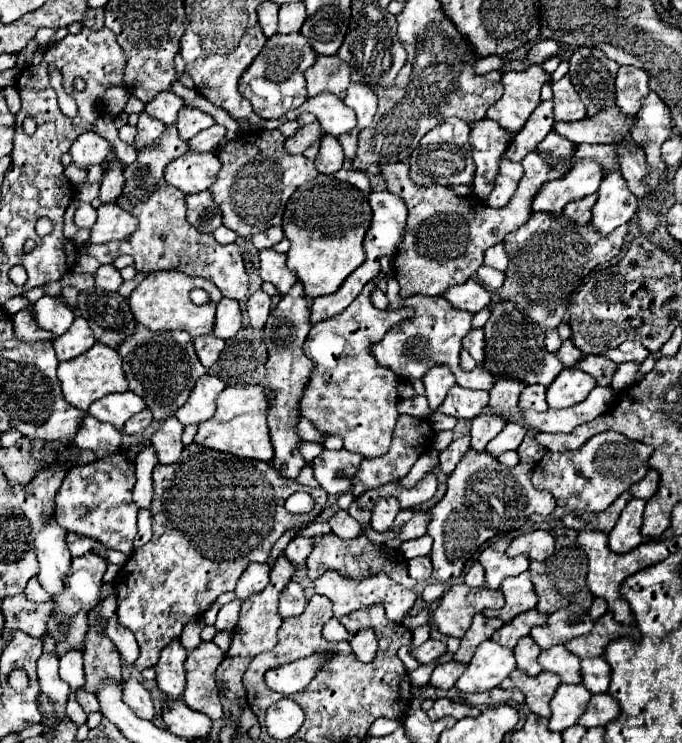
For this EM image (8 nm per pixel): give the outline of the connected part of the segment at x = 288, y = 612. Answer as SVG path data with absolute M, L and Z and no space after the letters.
M290 582L284 592L280 594L280 616L282 618L290 618L290 616L298 616L306 606L306 598L304 592L300 588L298 582Z

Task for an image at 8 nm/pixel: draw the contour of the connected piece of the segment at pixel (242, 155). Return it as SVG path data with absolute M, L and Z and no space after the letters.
M258 130L240 134L238 138L226 142L226 146L218 152L222 168L210 192L214 196L214 202L222 210L224 226L234 230L242 238L250 238L258 232L268 230L270 226L280 226L284 206L294 190L308 180L316 180L316 176L320 174L314 160L308 160L302 154L286 154L284 140L286 136L282 136L278 130Z

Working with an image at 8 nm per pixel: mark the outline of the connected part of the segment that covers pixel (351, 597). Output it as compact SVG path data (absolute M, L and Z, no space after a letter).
M326 572L322 574L316 582L314 582L314 590L318 594L324 594L332 606L334 606L334 616L340 618L348 612L356 612L360 608L366 608L366 606L372 606L372 604L382 604L384 610L386 610L386 616L392 620L392 622L402 622L402 618L408 614L408 610L414 606L416 602L416 594L414 590L408 590L400 584L396 584L390 576L386 574L376 574L376 576L370 576L362 582L354 582L354 580L348 580L344 576L340 576L338 572Z

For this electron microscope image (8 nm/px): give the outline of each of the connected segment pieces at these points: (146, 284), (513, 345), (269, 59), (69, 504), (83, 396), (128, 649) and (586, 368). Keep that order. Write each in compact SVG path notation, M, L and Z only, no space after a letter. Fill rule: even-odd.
M162 270L162 272L152 272L148 274L130 294L128 302L134 314L134 320L150 330L184 330L188 332L192 338L196 336L206 336L212 332L214 328L214 312L216 312L216 304L220 302L222 294L216 286L210 284L210 280L204 280L202 276L184 276L182 272L176 270ZM194 288L202 288L210 294L210 304L206 306L196 306L190 300L190 290Z
M502 300L492 306L492 314L484 326L484 342L486 346L482 368L492 372L494 378L512 378L524 384L548 386L564 368L558 356L546 350L542 328L536 328L536 324L532 324L510 300Z
M274 34L256 56L252 66L240 78L240 94L248 98L254 106L254 112L262 118L280 118L290 110L302 106L306 96L306 80L304 70L310 68L316 60L314 50L310 48L308 40L300 34Z
M120 452L100 458L90 464L74 466L66 472L66 478L56 494L56 522L66 532L76 532L80 536L94 538L108 548L130 554L134 548L134 538L138 532L136 514L138 506L132 500L134 486L134 464Z
M96 342L88 352L80 354L78 358L72 358L68 362L60 362L58 364L58 380L62 386L64 400L80 410L88 410L88 406L94 400L100 400L106 394L128 390L128 382L126 382L124 372L122 372L120 354L114 348L104 346L100 342Z
M116 616L108 622L108 626L106 626L106 634L108 634L110 640L116 644L120 656L124 658L124 662L132 666L132 664L136 662L136 656L140 654L140 648L138 648L138 644L136 644L134 634L132 634L126 626L122 626L122 624L118 622Z
M582 356L574 368L590 374L596 378L598 386L608 386L610 380L612 380L612 374L616 370L616 364L608 358L602 358L602 356Z

